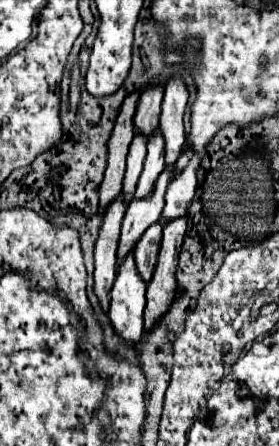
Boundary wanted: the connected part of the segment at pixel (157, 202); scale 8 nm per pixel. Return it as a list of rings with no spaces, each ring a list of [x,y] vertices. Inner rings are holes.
[[[185,141],[179,159],[173,163],[173,167],[165,167],[161,171],[161,175],[157,177],[153,191],[143,197],[143,199],[133,199],[127,207],[125,219],[123,219],[123,227],[121,227],[121,239],[119,239],[119,251],[117,251],[117,261],[127,255],[127,251],[131,251],[131,247],[135,247],[135,243],[139,241],[139,237],[143,235],[143,231],[159,221],[161,211],[165,207],[165,191],[169,187],[169,183],[189,165],[193,157],[193,149],[191,145]]]

